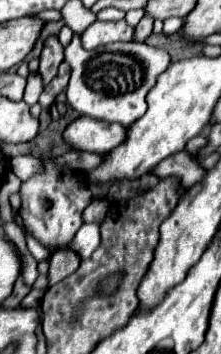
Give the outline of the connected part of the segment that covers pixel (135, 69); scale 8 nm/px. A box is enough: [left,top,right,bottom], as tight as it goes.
[65,35,171,127]

